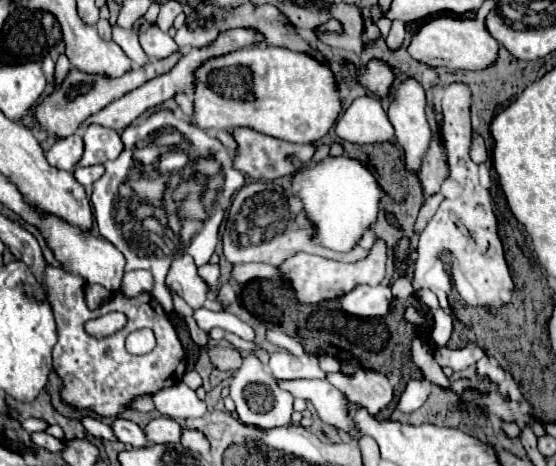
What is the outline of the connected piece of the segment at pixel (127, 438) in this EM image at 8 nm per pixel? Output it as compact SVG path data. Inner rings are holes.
M121 416L113 418L111 430L113 430L113 434L119 442L125 442L125 444L131 444L131 446L145 446L147 444L145 434L141 432L141 428L135 422L125 420Z

